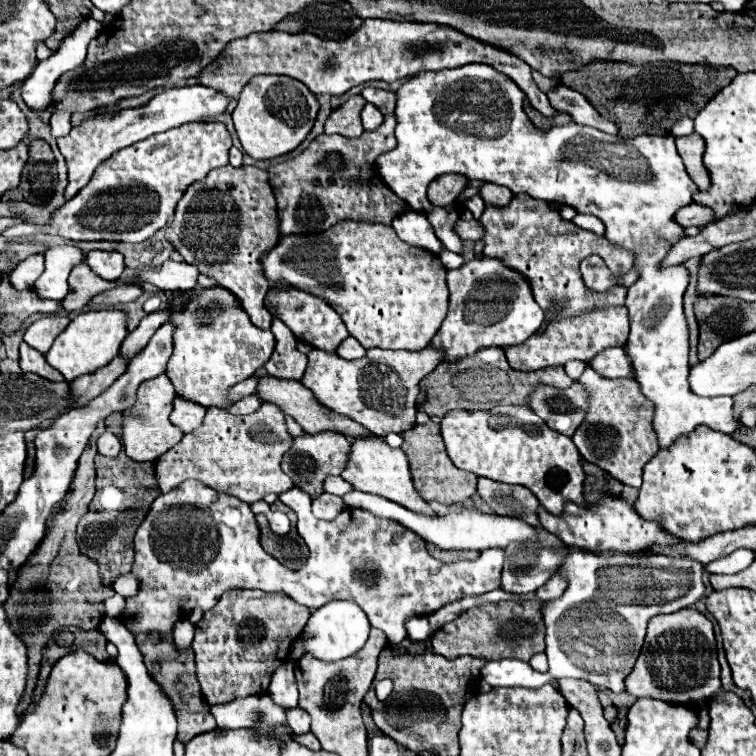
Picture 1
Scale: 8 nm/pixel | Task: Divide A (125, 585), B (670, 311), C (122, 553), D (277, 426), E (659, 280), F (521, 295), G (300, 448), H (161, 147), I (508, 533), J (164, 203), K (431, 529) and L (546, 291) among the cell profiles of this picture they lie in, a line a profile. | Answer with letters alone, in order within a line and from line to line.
A
B E
C
D
F
G
H J
I K
L

